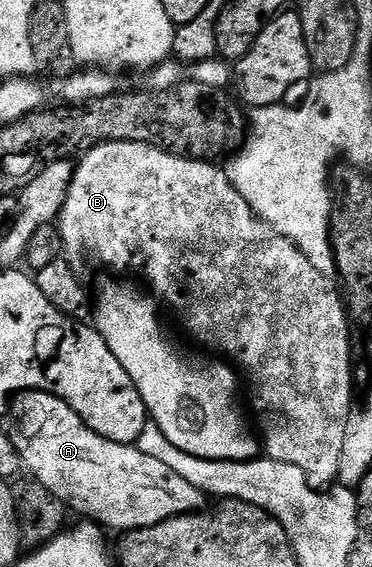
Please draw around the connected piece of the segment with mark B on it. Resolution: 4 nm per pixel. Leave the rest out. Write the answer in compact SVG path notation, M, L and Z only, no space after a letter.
M107 141L95 145L76 160L71 189L67 189L67 199L63 201L61 214L55 223L55 226L61 230L64 254L73 261L78 261L77 259L83 258L84 255L90 255L95 262L102 263L109 271L130 271L133 275L142 275L149 282L148 290L177 314L178 321L185 326L186 333L195 342L218 351L221 354L218 356L224 357L243 372L244 382L245 379L249 382L249 399L253 402L254 413L257 414L255 427L259 432L264 454L280 463L295 465L303 472L310 487L328 488L338 478L337 470L343 453L343 441L349 428L349 420L354 414L353 351L349 348L349 339L345 335L337 335L336 317L325 315L324 309L321 308L321 295L313 291L315 275L305 254L290 239L283 237L271 225L267 225L241 196L239 189L235 189L228 174L222 168L220 171L217 166L218 164L213 161L173 155L155 145L147 145L139 141Z

